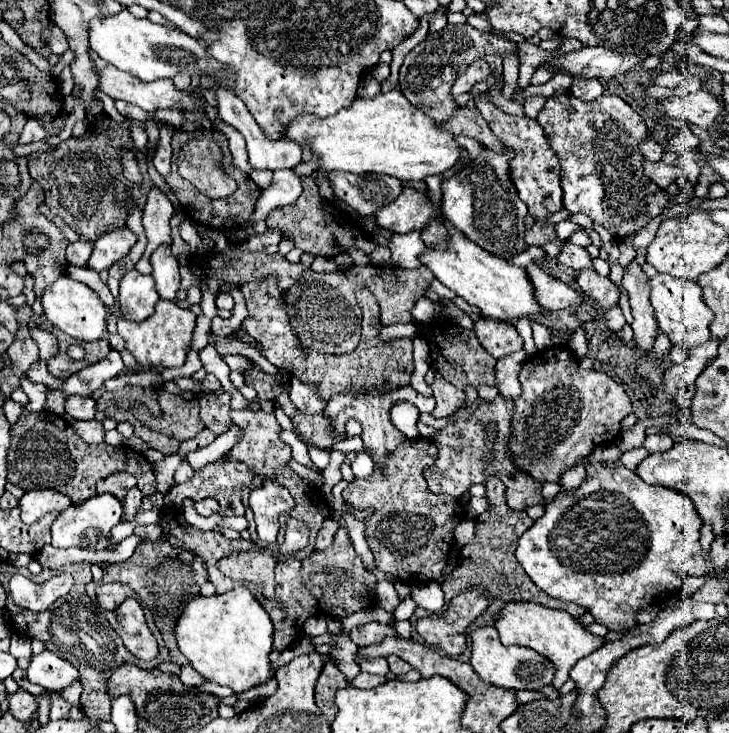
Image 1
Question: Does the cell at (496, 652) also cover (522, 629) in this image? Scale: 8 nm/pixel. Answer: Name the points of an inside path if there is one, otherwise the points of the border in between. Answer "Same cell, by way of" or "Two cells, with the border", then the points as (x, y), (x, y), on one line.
Two cells, with the border (494, 626), (498, 630), (500, 641), (505, 646), (517, 645), (532, 648), (535, 652), (548, 658), (554, 666), (552, 684)

